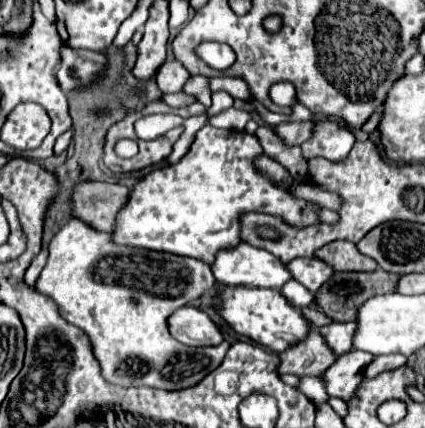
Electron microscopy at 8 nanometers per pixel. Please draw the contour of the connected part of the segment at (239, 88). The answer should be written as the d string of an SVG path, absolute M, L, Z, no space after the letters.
M220 76L220 78L208 78L208 88L210 88L210 92L224 90L232 98L238 98L238 100L244 100L244 102L252 100L248 84L244 80L240 80L240 78L224 78L224 76Z

